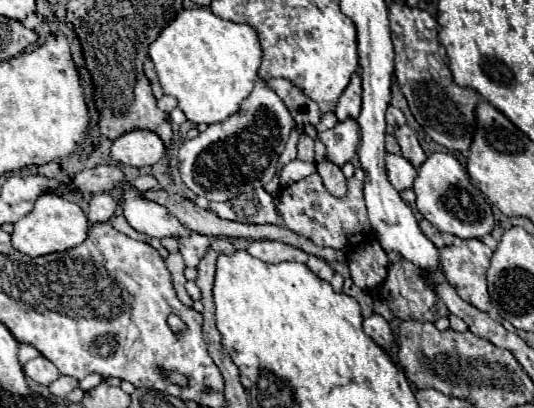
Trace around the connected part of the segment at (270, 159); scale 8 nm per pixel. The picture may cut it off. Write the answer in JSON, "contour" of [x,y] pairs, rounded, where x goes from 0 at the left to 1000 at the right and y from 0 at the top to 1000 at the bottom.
{"contour":[[[494,196],[449,255],[446,275],[419,299],[393,304],[371,338],[348,343],[333,368],[333,417],[341,446],[371,480],[397,495],[423,495],[446,475],[502,451],[517,422],[521,377],[551,319],[551,289],[521,230]]]}

